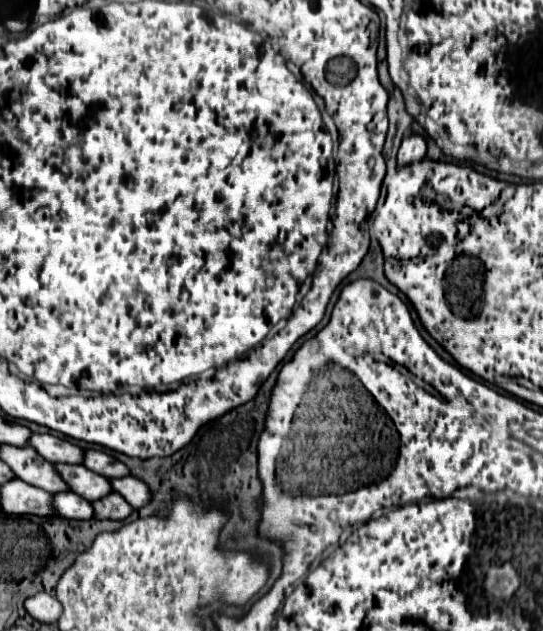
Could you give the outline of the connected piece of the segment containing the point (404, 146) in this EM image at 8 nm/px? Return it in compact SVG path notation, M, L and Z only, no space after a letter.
M407 136L401 142L399 154L397 154L397 164L399 166L409 166L413 162L421 162L425 158L425 140L421 136Z

